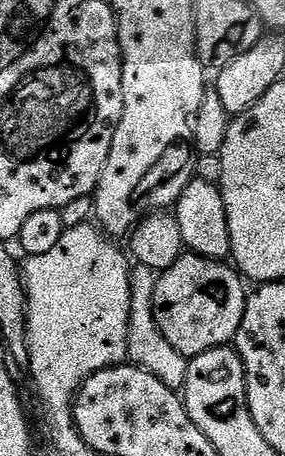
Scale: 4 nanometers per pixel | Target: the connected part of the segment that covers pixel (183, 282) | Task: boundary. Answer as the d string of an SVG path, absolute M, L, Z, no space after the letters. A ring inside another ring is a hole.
M183 252L182 257L172 263L172 267L161 270L156 283L154 314L164 339L168 339L168 343L172 343L172 347L176 347L176 351L180 351L180 355L187 359L198 359L203 355L213 354L210 352L221 345L229 346L240 331L240 323L244 319L248 296L248 289L245 287L247 288L237 268L231 267L226 261L213 261L201 257L199 253Z

